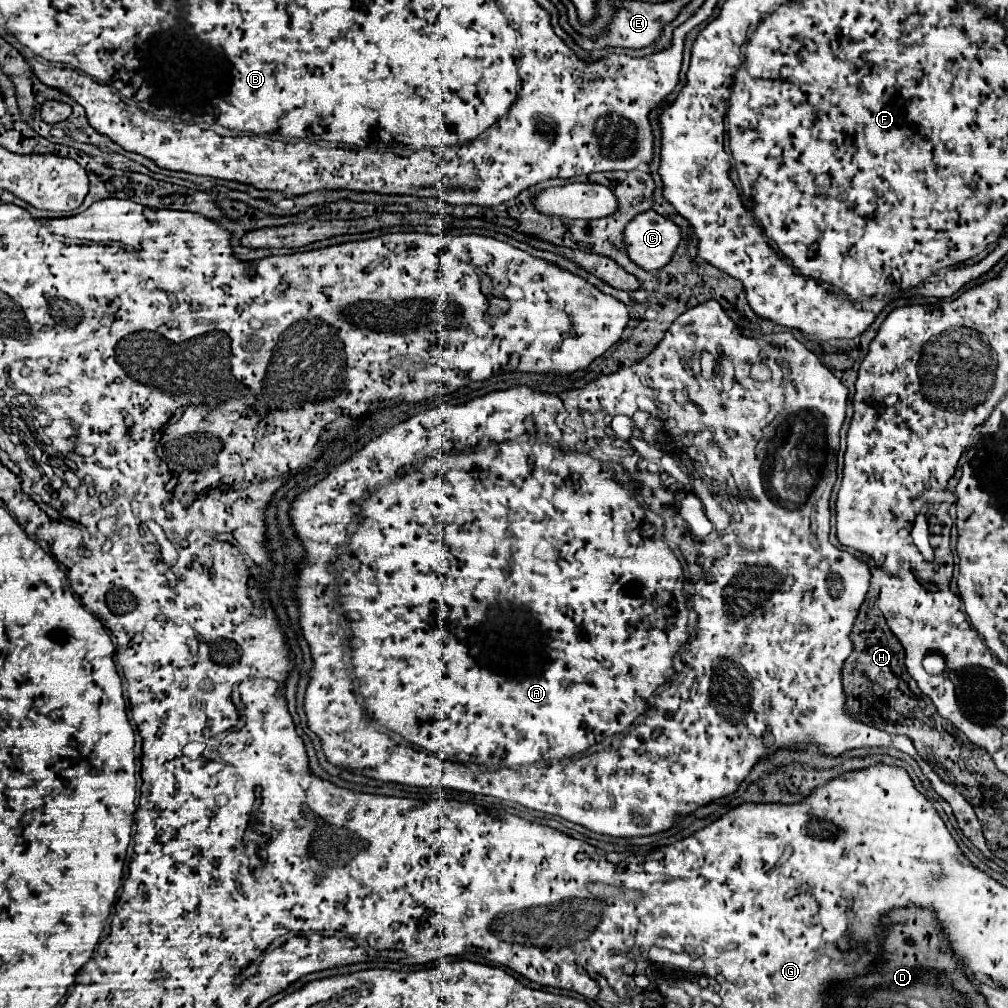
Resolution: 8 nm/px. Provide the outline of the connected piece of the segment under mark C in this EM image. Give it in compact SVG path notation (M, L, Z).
M654 211L636 215L634 221L624 227L626 253L644 271L664 267L672 259L680 239L680 229Z

